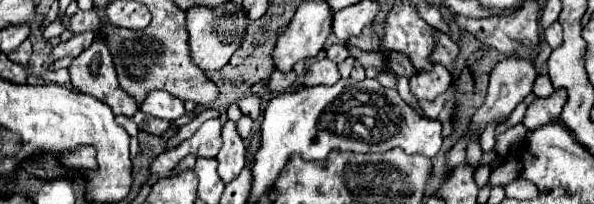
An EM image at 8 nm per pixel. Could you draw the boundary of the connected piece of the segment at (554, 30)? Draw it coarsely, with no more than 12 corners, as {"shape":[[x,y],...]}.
{"shape":[[553,22],[543,38],[551,48],[559,48],[563,42],[561,24]]}

